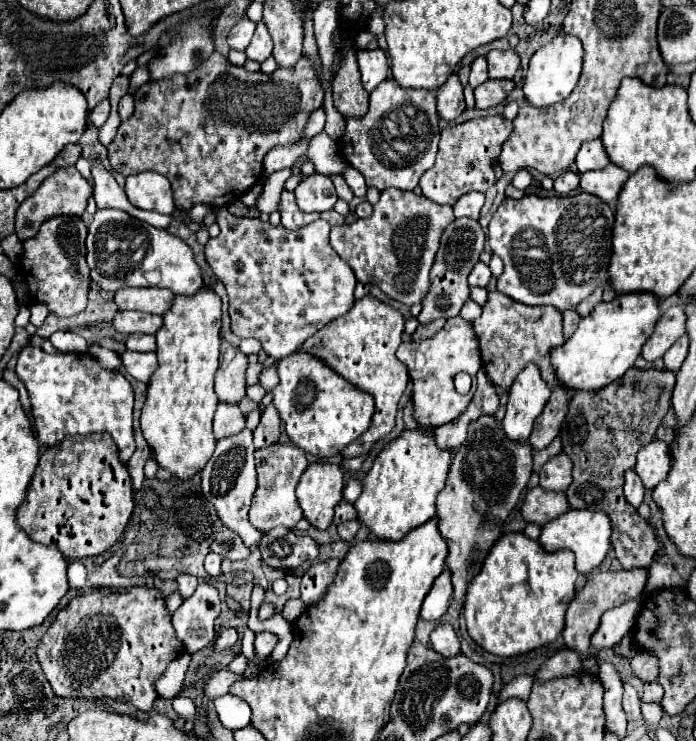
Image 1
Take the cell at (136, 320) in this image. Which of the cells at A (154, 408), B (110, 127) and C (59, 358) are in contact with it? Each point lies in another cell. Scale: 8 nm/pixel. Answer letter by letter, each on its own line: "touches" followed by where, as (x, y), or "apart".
A: touches (161, 325)
B: apart
C: apart

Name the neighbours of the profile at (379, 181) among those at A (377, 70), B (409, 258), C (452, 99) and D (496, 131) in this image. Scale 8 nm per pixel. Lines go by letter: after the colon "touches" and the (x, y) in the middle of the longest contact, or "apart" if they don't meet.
A: touches (377, 85)
B: touches (397, 188)
C: touches (436, 106)
D: touches (434, 158)

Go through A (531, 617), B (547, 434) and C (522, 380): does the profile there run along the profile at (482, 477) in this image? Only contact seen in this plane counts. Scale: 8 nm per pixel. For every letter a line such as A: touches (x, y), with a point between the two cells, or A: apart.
A: touches (481, 568)
B: touches (529, 447)
C: touches (507, 436)

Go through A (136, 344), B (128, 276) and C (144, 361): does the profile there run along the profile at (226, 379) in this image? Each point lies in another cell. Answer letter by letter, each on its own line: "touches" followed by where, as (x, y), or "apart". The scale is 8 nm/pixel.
A: apart
B: apart
C: apart

